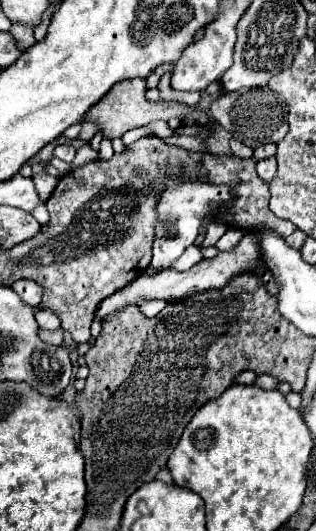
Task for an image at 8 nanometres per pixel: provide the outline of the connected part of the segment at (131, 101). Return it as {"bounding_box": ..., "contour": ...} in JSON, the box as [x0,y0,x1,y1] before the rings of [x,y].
{"bounding_box":[86,80,210,138],"contour":[[[126,80],[126,82],[118,82],[110,88],[110,92],[106,94],[106,98],[102,98],[98,104],[94,104],[94,108],[90,110],[90,114],[86,114],[86,120],[92,120],[98,124],[98,130],[104,134],[104,138],[120,138],[122,134],[126,134],[132,128],[138,126],[146,126],[150,122],[156,120],[172,120],[172,118],[180,118],[180,122],[184,124],[198,124],[198,126],[206,126],[210,116],[196,106],[186,106],[180,102],[152,102],[146,98],[148,92],[148,84],[146,80]]]}

